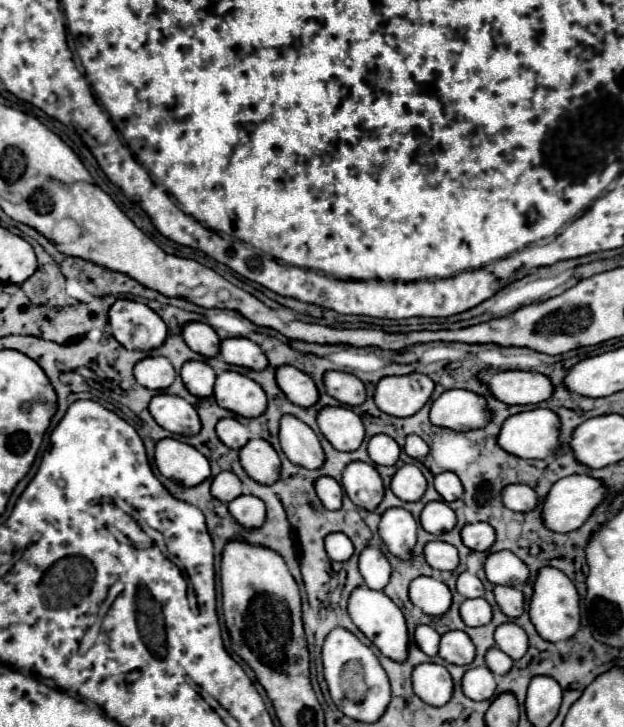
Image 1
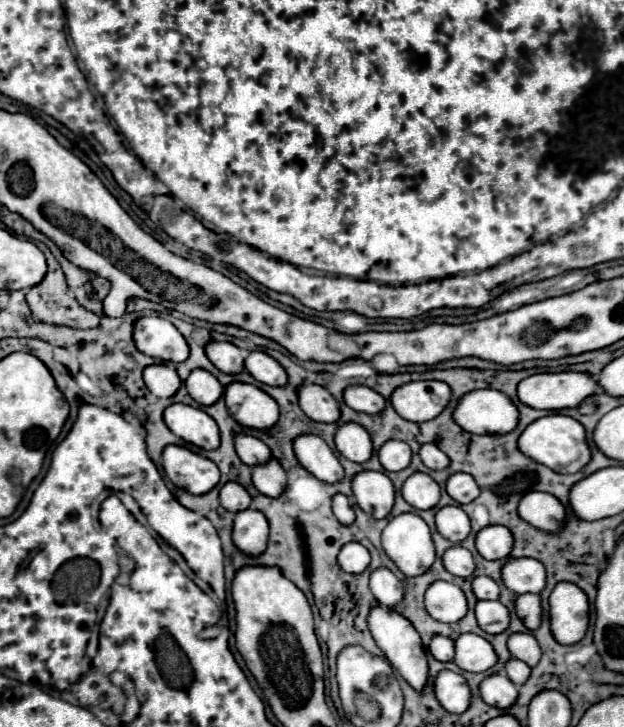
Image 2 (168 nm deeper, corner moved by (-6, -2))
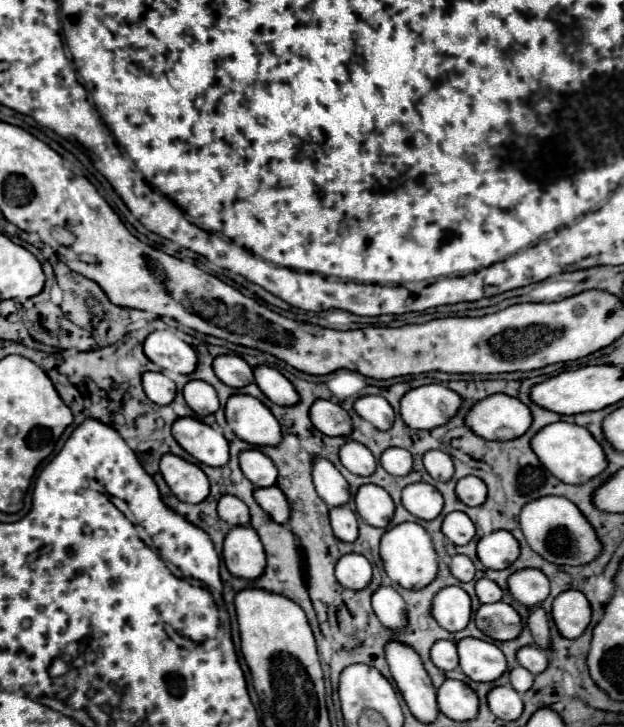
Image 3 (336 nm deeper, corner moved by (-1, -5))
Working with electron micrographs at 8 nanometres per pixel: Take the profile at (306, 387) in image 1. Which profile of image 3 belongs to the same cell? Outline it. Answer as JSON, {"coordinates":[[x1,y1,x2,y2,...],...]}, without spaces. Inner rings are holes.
{"coordinates":[[317,400,311,406,311,422,325,436,349,436,353,432,351,416,331,400]]}

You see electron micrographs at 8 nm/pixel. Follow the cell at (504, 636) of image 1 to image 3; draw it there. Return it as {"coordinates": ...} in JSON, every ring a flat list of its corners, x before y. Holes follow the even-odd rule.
{"coordinates":[[523,646,517,652,517,660,523,668,527,668,531,674,541,674,549,666,549,656,545,650,537,646]]}

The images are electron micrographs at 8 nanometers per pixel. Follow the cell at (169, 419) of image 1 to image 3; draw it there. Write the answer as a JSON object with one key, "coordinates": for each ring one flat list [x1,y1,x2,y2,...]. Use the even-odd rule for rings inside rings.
{"coordinates":[[179,418,173,424,173,438,201,464,219,468,229,462,229,442,225,436,195,418]]}

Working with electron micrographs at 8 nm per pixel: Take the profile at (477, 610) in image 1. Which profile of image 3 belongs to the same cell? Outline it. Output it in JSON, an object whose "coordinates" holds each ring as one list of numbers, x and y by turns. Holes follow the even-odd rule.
{"coordinates":[[505,602,481,604,475,614,475,624,493,640,513,640,521,634,523,622,517,610]]}

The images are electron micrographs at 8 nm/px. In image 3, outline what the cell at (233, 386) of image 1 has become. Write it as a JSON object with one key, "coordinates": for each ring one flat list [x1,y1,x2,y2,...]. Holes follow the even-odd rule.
{"coordinates":[[235,394,225,406,229,428,237,438,251,446,277,446,281,442,281,426,269,408,247,394]]}

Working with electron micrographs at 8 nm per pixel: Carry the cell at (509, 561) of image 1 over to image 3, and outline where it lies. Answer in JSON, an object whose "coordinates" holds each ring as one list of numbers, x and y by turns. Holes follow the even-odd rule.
{"coordinates":[[519,570,509,576,509,592,521,604,533,608,549,596,549,580,541,570]]}

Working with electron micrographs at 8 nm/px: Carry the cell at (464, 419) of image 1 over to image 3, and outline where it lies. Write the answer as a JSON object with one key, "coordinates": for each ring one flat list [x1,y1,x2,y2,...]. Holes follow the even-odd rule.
{"coordinates":[[493,394,477,402,465,422,469,422,469,428,485,440,513,440,531,428,533,416,529,406,525,406,519,398]]}

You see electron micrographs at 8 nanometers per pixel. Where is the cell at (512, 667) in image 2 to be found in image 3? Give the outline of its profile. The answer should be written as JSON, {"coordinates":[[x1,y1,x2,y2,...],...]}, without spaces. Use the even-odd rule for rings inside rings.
{"coordinates":[[515,666,511,672,509,672,509,678,511,678,511,686,517,690,517,692,527,692,531,686,533,686,533,680,535,680,535,676,529,672,529,670,525,670,523,666]]}

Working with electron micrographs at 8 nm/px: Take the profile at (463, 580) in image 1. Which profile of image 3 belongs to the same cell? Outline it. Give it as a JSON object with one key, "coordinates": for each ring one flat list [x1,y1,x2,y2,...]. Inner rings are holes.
{"coordinates":[[487,578,477,580,475,590,477,590,477,596,479,596,479,600,483,604,487,604,487,602,499,602,501,596,503,596,503,590,493,580,487,580]]}

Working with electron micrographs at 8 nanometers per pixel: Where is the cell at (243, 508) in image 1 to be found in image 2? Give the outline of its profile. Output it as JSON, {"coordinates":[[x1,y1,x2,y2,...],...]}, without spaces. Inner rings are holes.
{"coordinates":[[244,509,234,517,234,545,246,555,260,555,268,541,268,519,262,511]]}

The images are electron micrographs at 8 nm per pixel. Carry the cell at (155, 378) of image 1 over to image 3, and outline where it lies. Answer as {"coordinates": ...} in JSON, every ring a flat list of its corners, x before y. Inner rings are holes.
{"coordinates":[[145,372,143,390,145,390,147,398,159,406,171,404,175,398,175,382,161,372]]}

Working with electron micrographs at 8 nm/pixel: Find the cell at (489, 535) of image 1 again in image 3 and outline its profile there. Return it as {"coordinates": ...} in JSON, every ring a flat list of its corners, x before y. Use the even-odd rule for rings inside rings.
{"coordinates":[[497,530,479,540,477,554,485,568,505,570,519,558,519,542,507,530]]}

